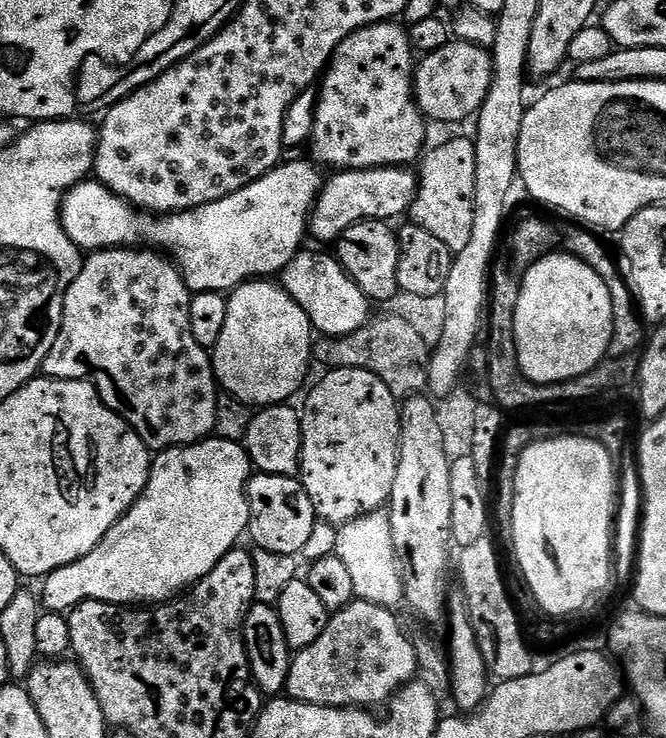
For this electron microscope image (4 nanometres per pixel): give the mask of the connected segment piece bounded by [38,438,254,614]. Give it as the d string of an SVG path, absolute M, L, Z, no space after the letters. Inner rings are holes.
M209 438L201 440L199 444L186 444L178 448L167 448L165 452L159 453L152 461L152 469L142 494L132 503L132 509L114 526L110 526L106 538L102 538L102 542L98 542L98 546L94 546L94 550L90 550L90 554L86 554L86 558L82 558L78 562L70 562L70 566L62 566L58 570L51 572L49 576L43 577L41 584L44 585L41 586L40 592L38 591L43 607L49 613L67 614L84 600L97 600L98 602L121 606L156 606L161 602L168 602L179 597L181 593L191 588L199 580L206 578L206 574L210 574L210 570L214 570L214 566L218 566L218 562L223 556L241 543L240 535L243 537L247 533L248 519L250 518L248 482L253 472L254 469L252 461L248 459L247 448L244 447L243 443L234 440Z

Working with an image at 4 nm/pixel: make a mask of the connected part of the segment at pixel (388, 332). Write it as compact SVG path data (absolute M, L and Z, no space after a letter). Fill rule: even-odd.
M395 314L378 316L354 330L354 334L317 339L314 344L314 359L324 363L328 370L366 370L374 374L374 378L382 378L382 382L386 382L386 386L390 386L390 390L398 398L423 393L428 387L430 346L422 342L422 338L418 338L410 322L406 322L402 317Z

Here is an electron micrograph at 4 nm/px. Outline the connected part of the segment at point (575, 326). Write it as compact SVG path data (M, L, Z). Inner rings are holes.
M557 250L540 257L525 270L517 309L513 312L513 334L520 372L528 381L536 385L562 383L595 370L609 355L613 326L614 310L610 290L606 290L606 282L602 282L600 275L586 261Z

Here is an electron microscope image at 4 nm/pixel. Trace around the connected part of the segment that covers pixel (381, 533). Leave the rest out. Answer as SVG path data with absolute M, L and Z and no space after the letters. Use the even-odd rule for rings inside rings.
M387 511L368 512L348 524L339 525L334 555L342 560L353 583L355 599L365 600L383 608L395 609L404 599L404 587L396 562L394 538L390 538L390 518Z

